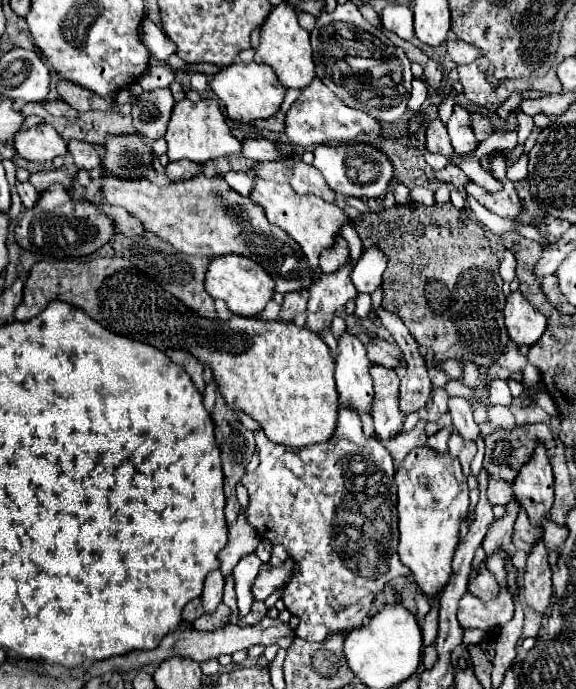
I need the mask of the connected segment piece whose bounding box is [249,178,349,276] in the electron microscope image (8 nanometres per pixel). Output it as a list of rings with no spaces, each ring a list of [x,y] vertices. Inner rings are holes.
[[[255,178],[255,186],[253,186],[249,198],[255,204],[263,206],[265,216],[267,216],[267,220],[271,224],[283,228],[301,246],[301,250],[307,256],[307,262],[311,264],[311,268],[317,270],[317,276],[319,276],[321,274],[319,254],[321,254],[321,250],[325,250],[325,248],[329,248],[333,244],[333,236],[339,234],[341,224],[349,222],[347,214],[337,204],[325,202],[321,196],[315,196],[315,194],[299,196],[289,184],[267,182],[263,178]]]

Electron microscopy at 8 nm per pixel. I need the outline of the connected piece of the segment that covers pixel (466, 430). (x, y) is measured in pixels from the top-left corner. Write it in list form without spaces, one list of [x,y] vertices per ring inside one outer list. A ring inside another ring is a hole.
[[[451,398],[449,412],[453,416],[455,432],[459,432],[459,436],[463,436],[469,442],[477,442],[477,438],[481,436],[481,428],[473,420],[473,412],[471,412],[469,402],[465,398]]]

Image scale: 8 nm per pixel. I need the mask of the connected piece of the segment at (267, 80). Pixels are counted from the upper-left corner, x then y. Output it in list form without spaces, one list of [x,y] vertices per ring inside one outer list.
[[[231,64],[227,68],[223,68],[219,74],[215,74],[215,78],[211,80],[211,88],[217,94],[217,98],[223,102],[225,112],[231,120],[249,126],[253,120],[259,118],[271,118],[279,112],[285,92],[287,88],[283,84],[279,84],[279,78],[275,76],[273,68],[267,64]]]

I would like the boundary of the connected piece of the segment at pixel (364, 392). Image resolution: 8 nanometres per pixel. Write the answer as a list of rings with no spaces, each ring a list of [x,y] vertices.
[[[345,332],[337,344],[337,392],[343,406],[355,410],[357,414],[369,414],[373,404],[373,382],[371,382],[371,362],[365,354],[365,344],[353,334]]]

